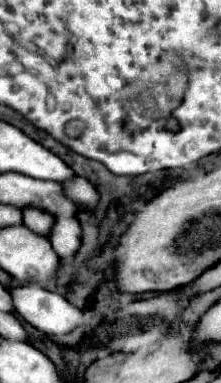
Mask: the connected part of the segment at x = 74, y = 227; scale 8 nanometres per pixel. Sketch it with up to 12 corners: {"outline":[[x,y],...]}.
{"outline":[[55,218],[49,236],[61,260],[79,252],[83,230],[77,218]]}

